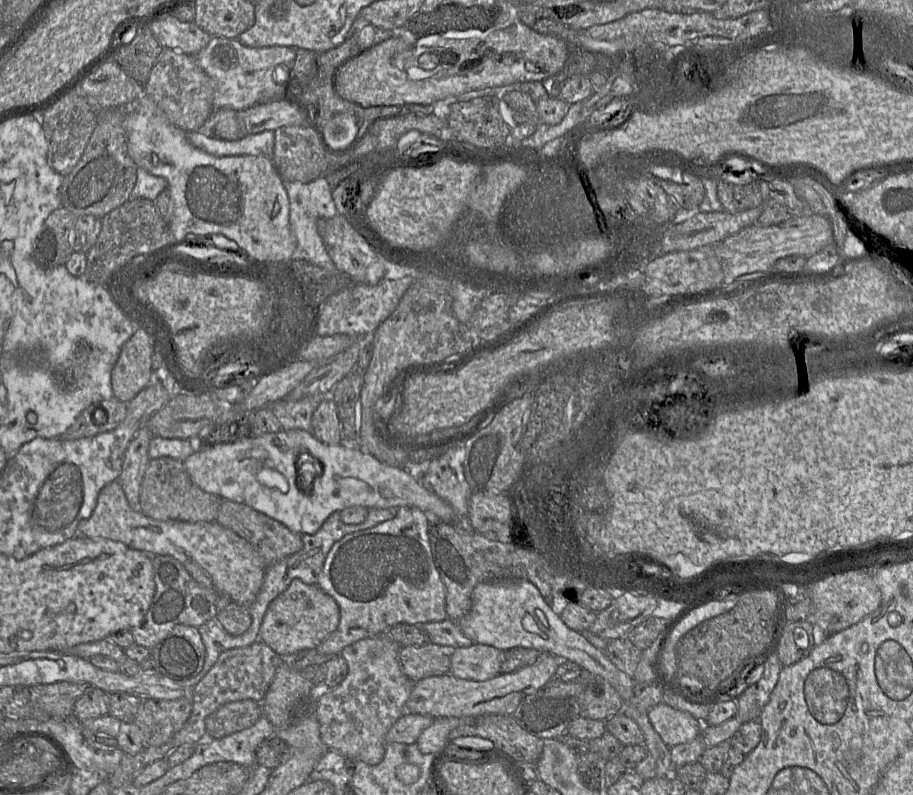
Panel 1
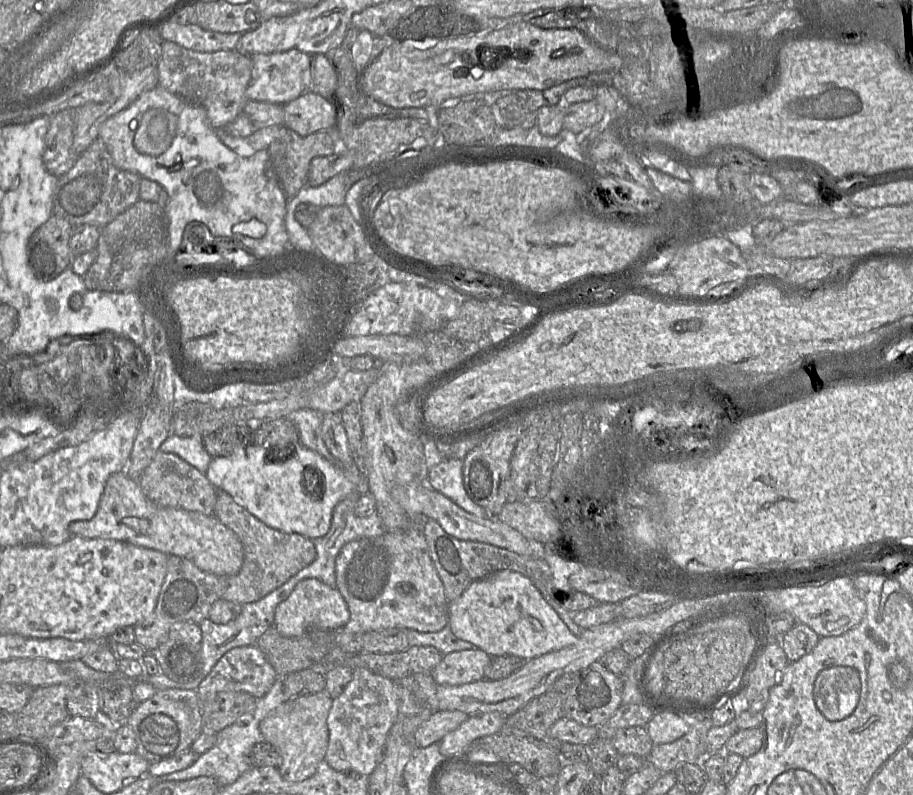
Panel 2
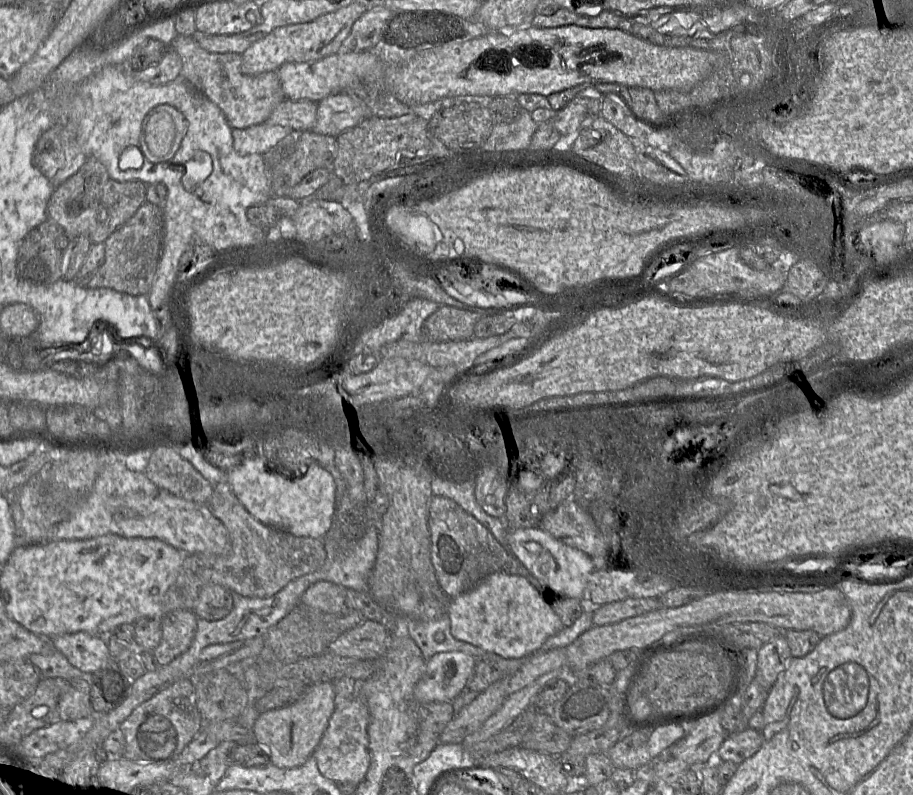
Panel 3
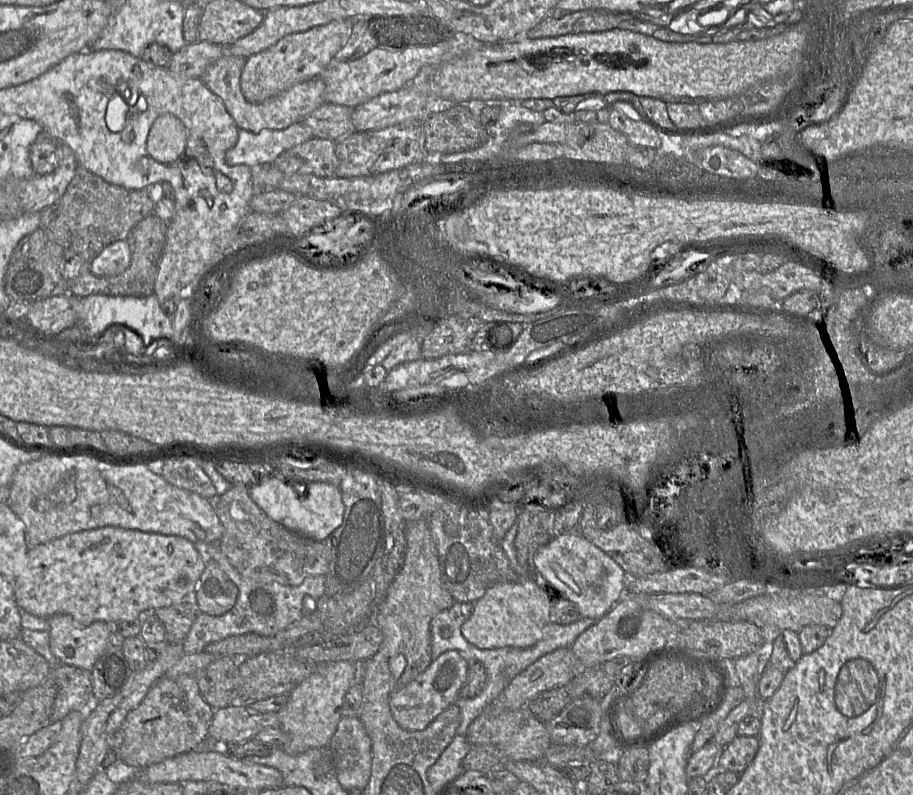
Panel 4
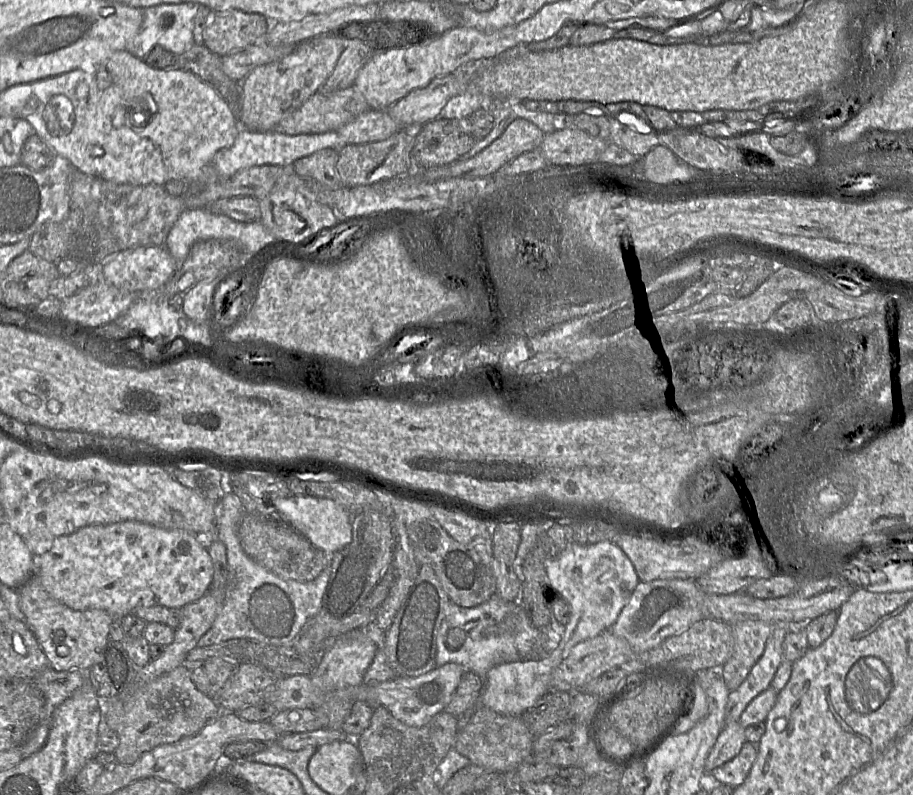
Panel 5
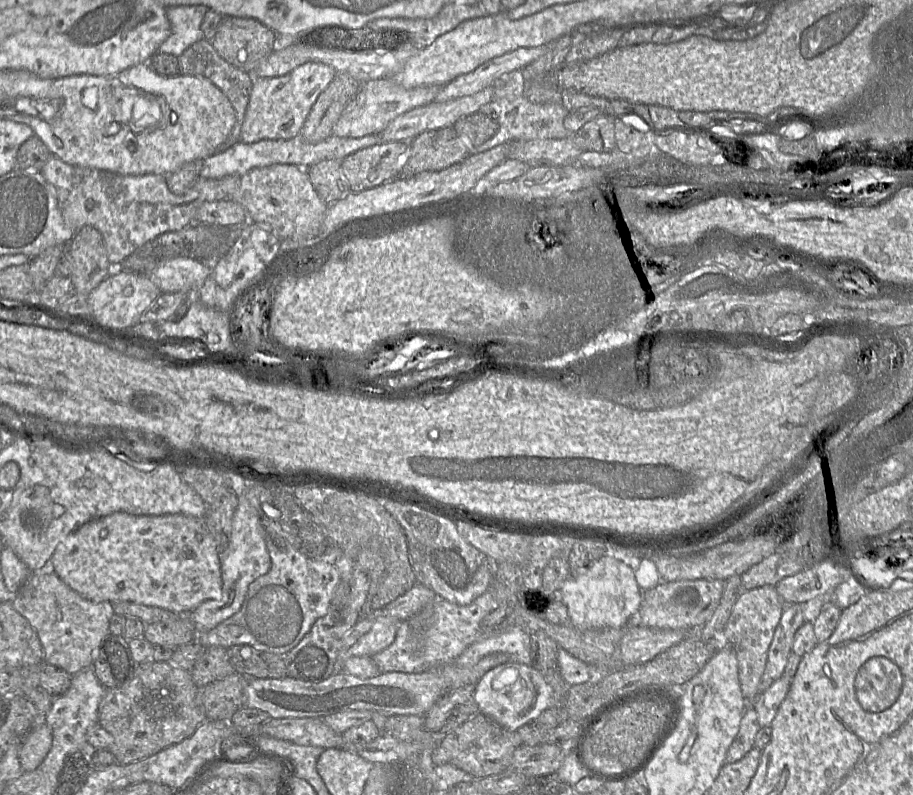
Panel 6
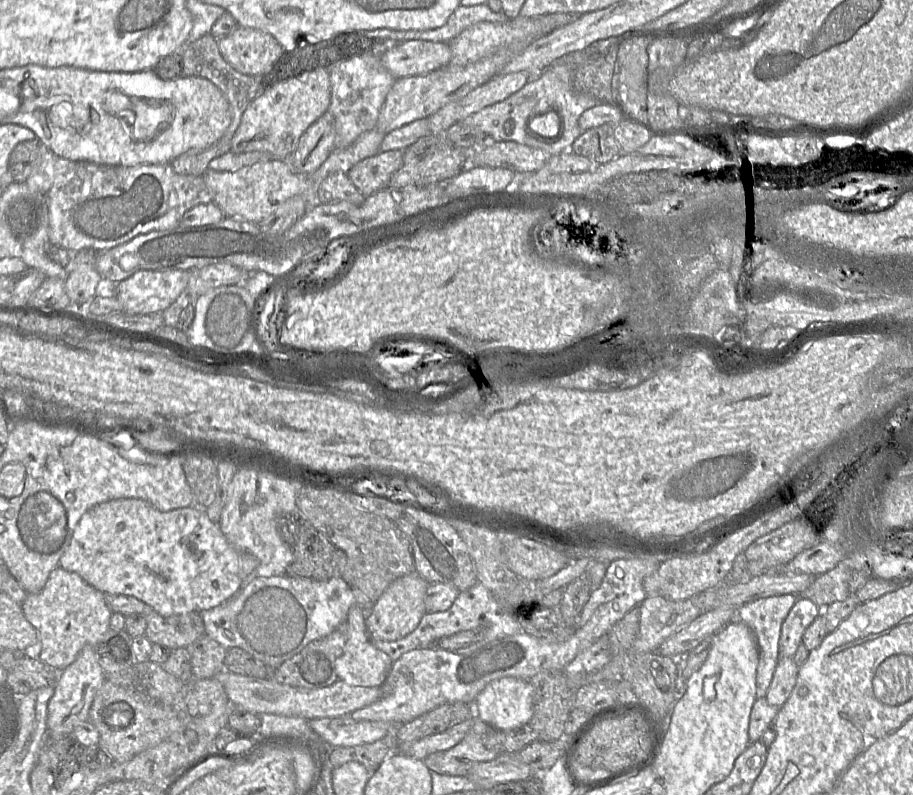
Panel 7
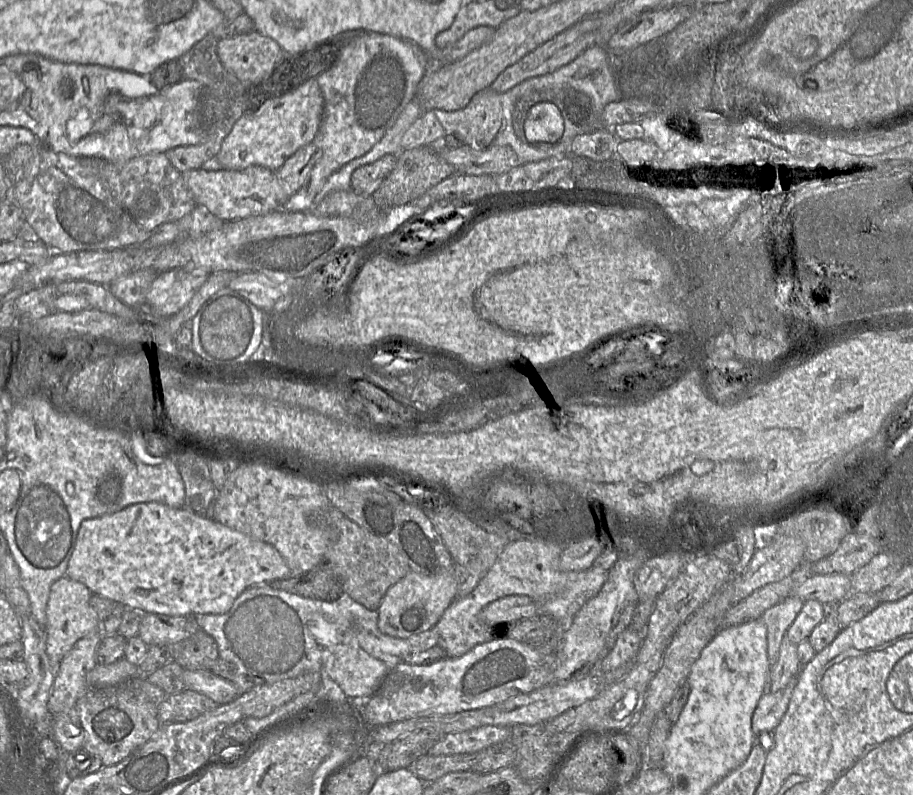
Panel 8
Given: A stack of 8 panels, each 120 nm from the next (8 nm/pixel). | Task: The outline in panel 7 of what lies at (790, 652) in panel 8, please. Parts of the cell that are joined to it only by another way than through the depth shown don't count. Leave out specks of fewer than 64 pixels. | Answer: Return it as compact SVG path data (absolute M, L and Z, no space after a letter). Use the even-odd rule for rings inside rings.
M802 642L793 657L780 657L765 696L770 705L780 709L788 700L796 684L798 670L806 662L809 653Z

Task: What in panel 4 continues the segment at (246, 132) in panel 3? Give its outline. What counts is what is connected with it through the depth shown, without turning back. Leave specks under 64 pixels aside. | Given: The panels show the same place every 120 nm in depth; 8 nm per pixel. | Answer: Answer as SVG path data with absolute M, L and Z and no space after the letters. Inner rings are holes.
M303 122L292 124L281 130L264 129L259 133L239 129L238 141L227 151L226 162L230 166L247 165L249 167L273 163L281 153L312 137L311 128Z

